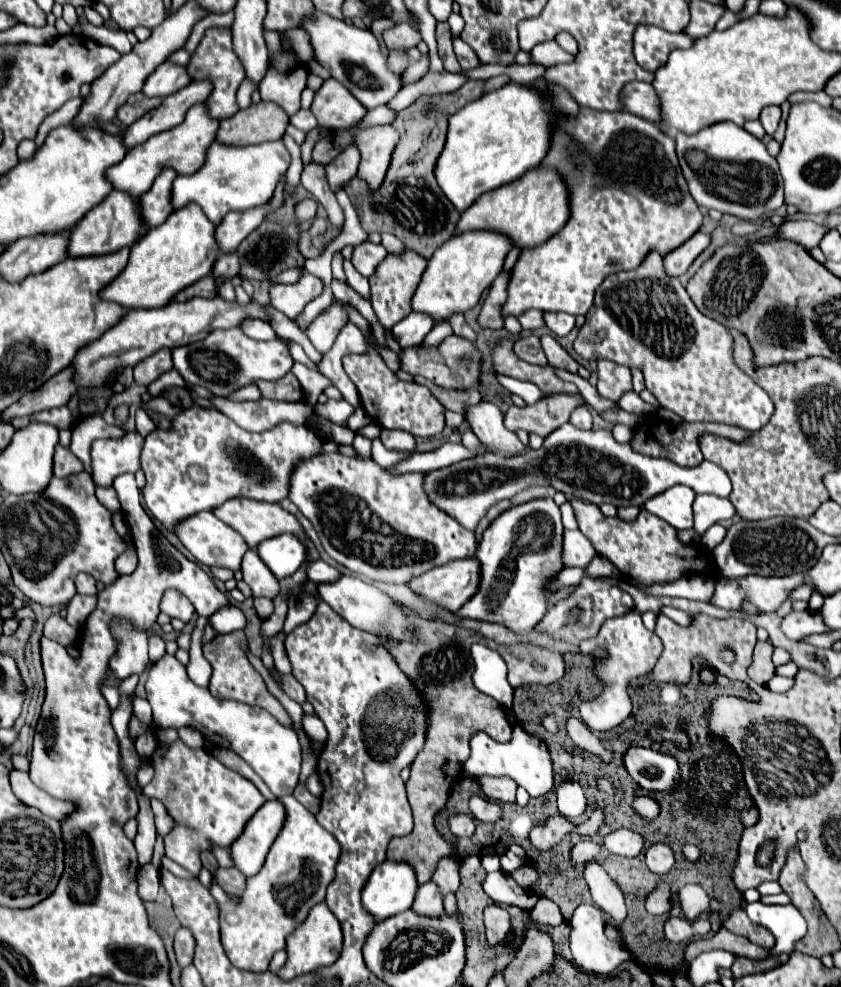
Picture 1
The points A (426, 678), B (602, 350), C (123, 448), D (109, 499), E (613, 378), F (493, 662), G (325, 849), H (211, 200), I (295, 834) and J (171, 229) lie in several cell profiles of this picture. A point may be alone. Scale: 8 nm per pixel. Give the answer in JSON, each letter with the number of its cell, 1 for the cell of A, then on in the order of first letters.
{"A":1,"B":2,"C":3,"D":4,"E":5,"F":6,"G":7,"H":8,"I":7,"J":9}

